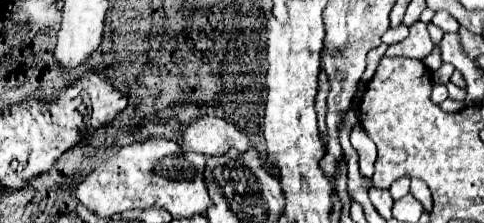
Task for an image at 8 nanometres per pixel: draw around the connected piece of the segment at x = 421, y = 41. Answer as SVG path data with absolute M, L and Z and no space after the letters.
M415 22L415 26L409 28L409 36L403 42L389 46L385 56L407 56L407 58L423 60L431 50L433 50L433 42L427 32L427 24Z

